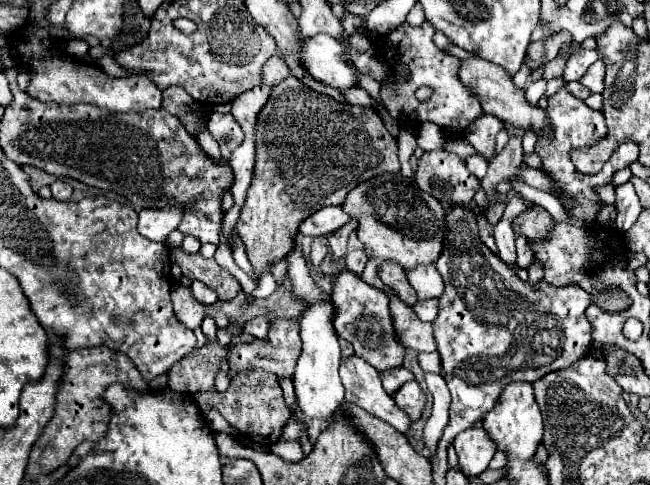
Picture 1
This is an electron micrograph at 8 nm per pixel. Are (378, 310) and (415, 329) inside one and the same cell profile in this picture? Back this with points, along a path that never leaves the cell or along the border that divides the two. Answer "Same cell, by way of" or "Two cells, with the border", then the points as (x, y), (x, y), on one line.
Two cells, with the border (388, 294), (393, 330), (396, 334), (397, 342), (400, 342), (400, 345), (405, 350)

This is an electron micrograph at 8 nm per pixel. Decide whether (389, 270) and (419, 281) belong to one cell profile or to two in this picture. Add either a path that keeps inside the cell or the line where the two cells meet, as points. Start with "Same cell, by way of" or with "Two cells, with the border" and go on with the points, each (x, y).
Two cells, with the border (405, 270), (405, 280), (408, 280), (409, 286), (412, 287), (413, 292), (416, 294), (417, 302)

